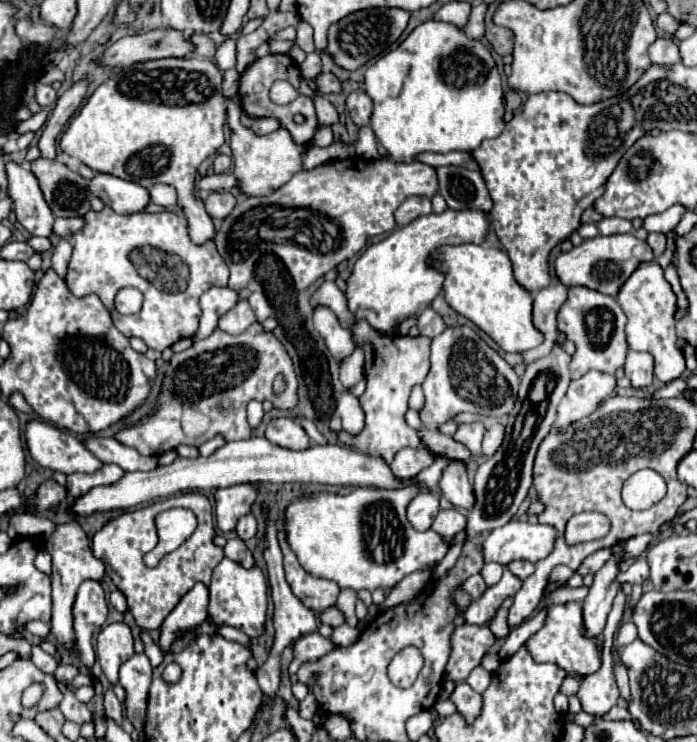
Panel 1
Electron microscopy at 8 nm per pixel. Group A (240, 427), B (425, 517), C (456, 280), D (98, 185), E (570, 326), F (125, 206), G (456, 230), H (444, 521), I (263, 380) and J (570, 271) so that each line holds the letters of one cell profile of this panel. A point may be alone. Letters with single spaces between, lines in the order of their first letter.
A I
B
C
D F
E
G
H
J

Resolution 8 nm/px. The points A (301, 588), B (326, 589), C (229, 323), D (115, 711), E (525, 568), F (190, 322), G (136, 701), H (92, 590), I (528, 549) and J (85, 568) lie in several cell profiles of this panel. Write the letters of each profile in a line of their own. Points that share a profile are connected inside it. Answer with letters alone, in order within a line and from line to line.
A B
C
D
E
F
G
H
I
J

